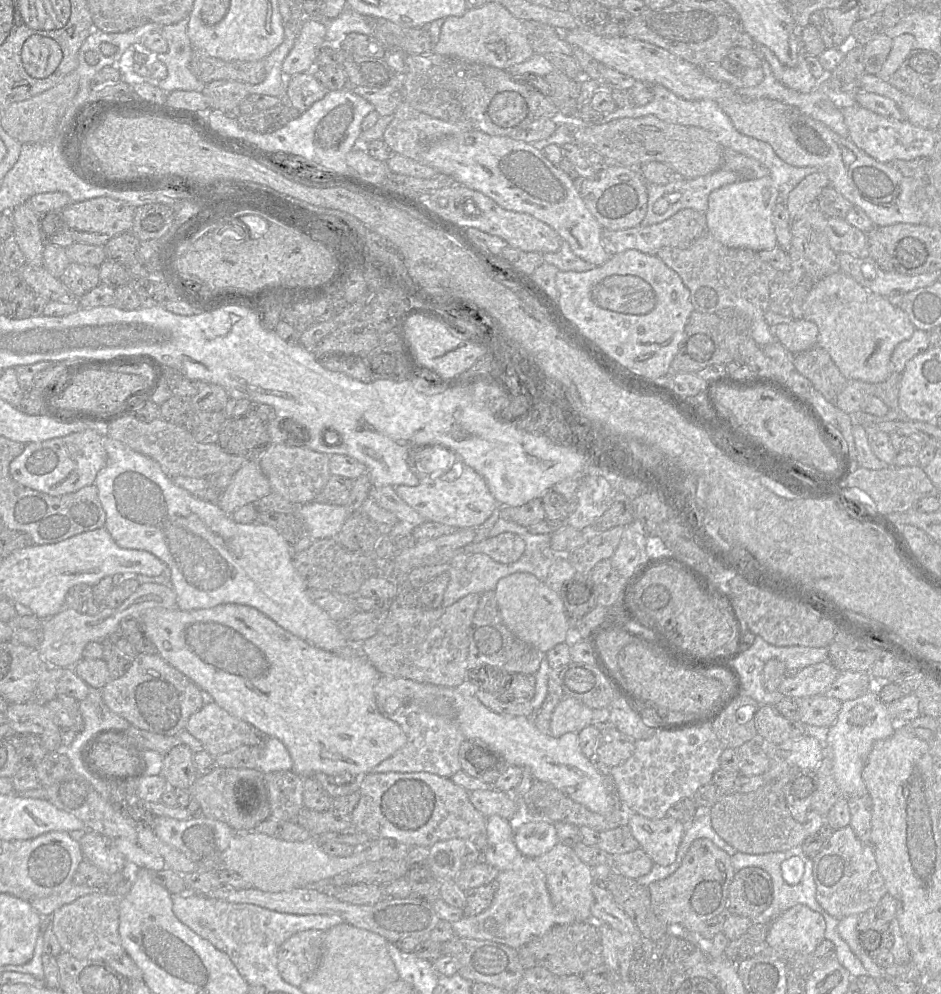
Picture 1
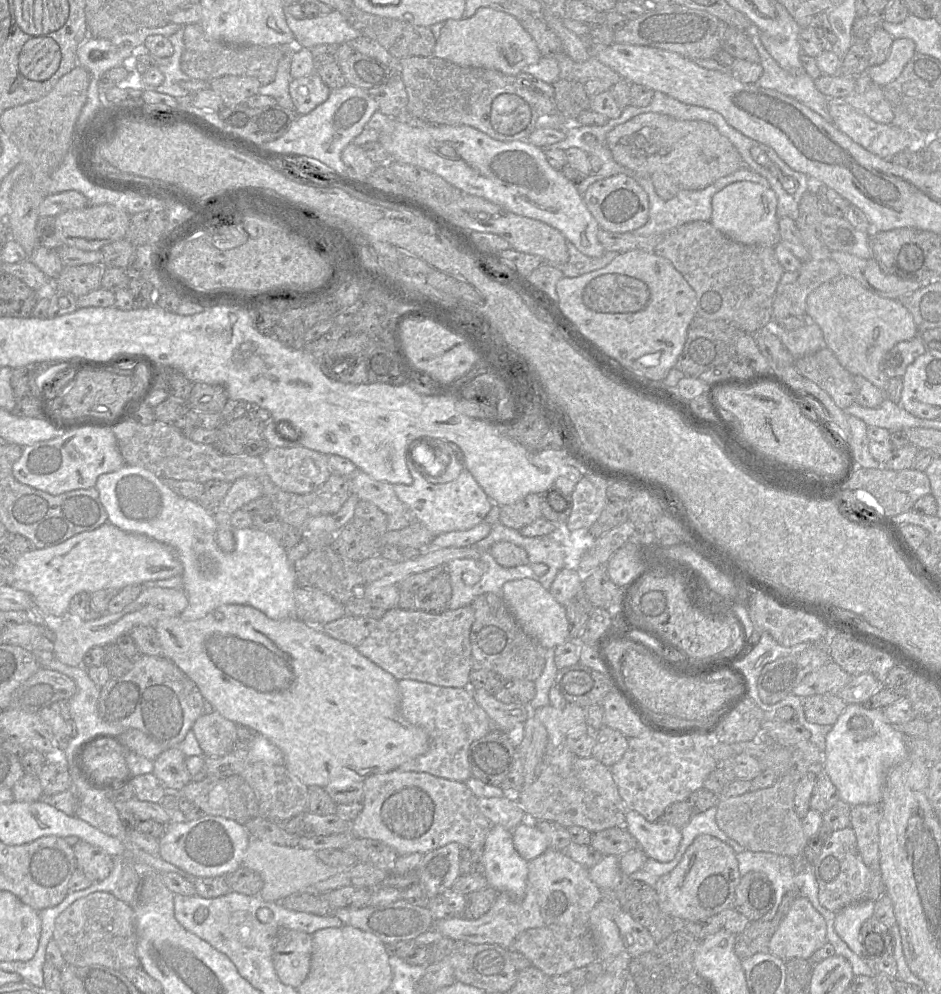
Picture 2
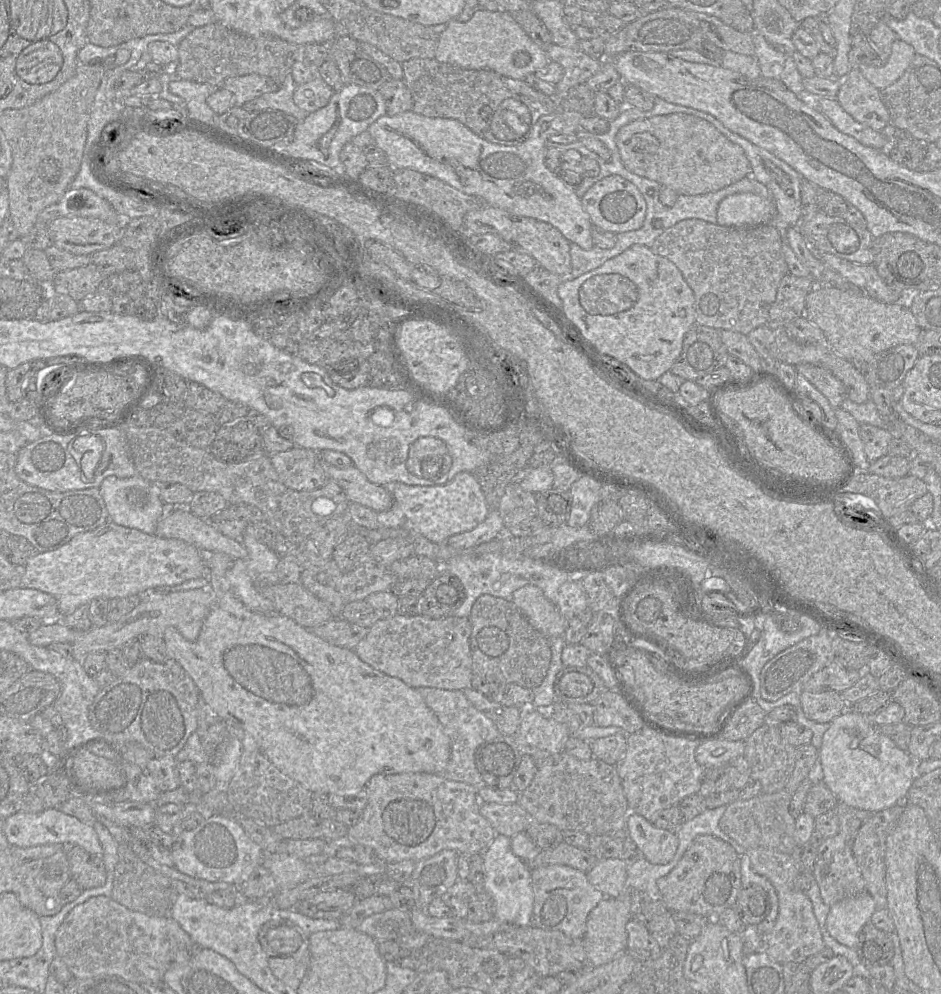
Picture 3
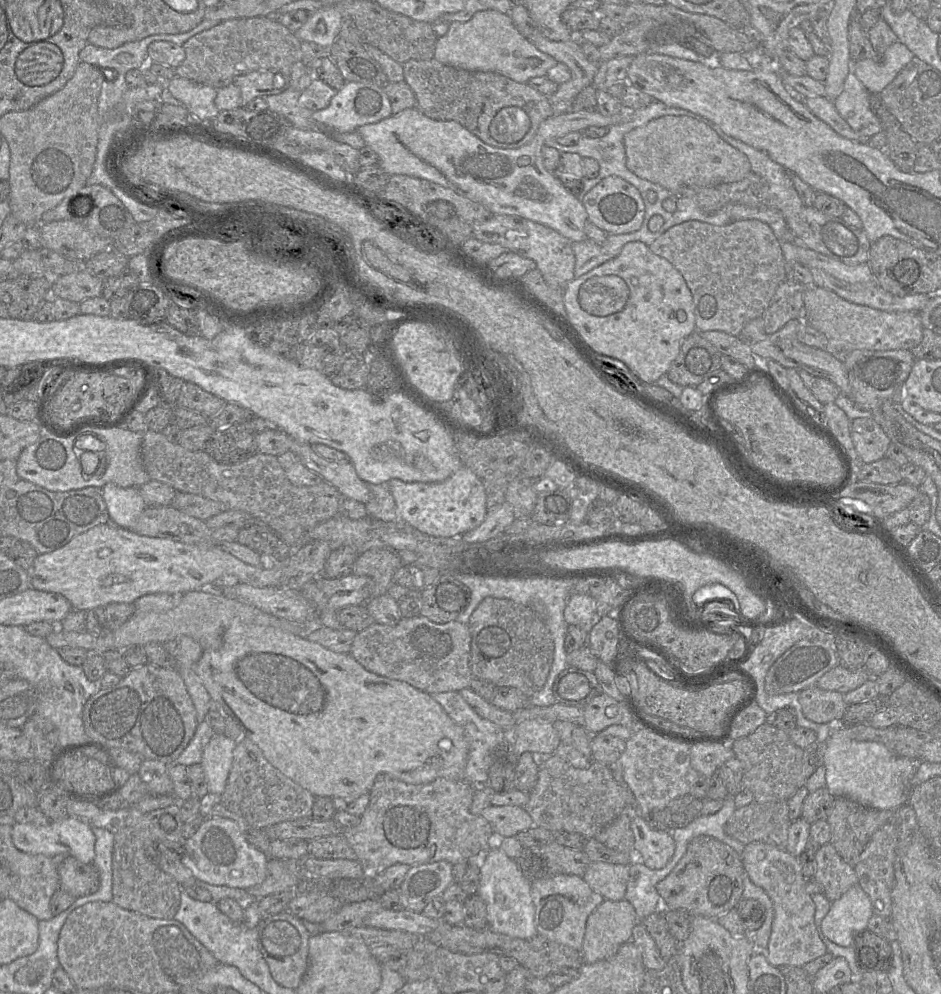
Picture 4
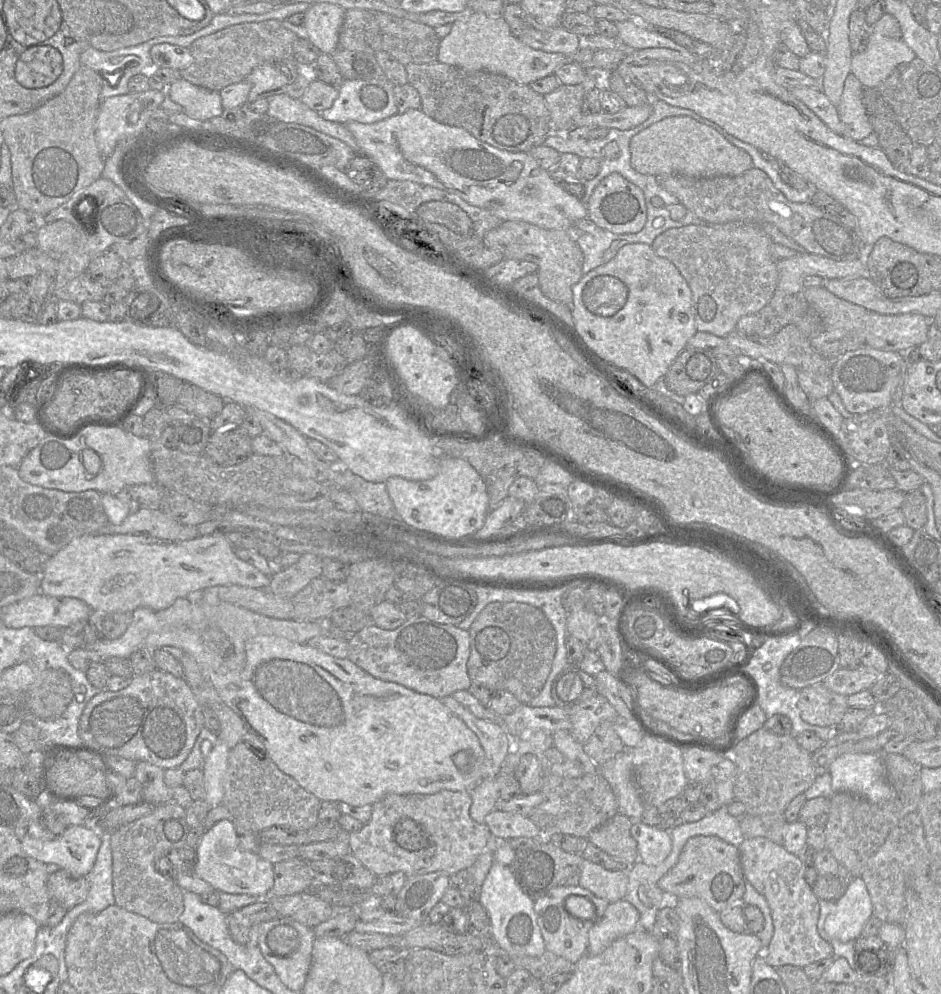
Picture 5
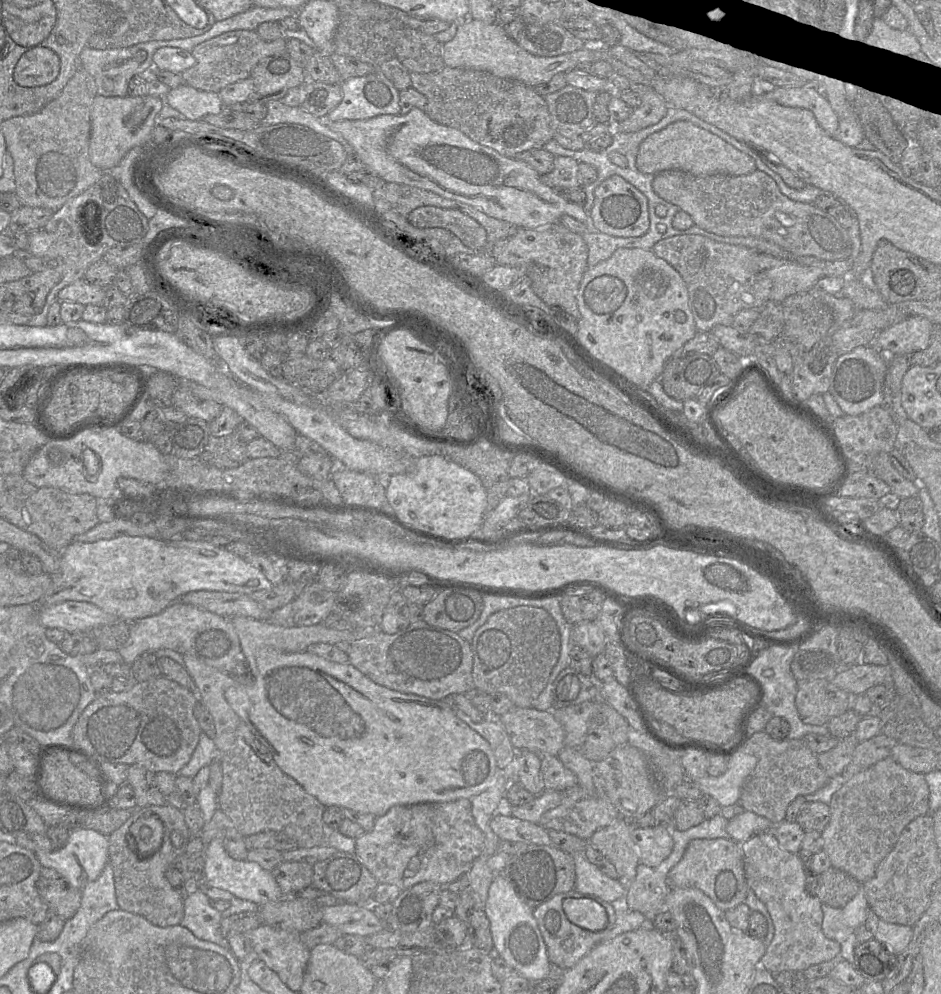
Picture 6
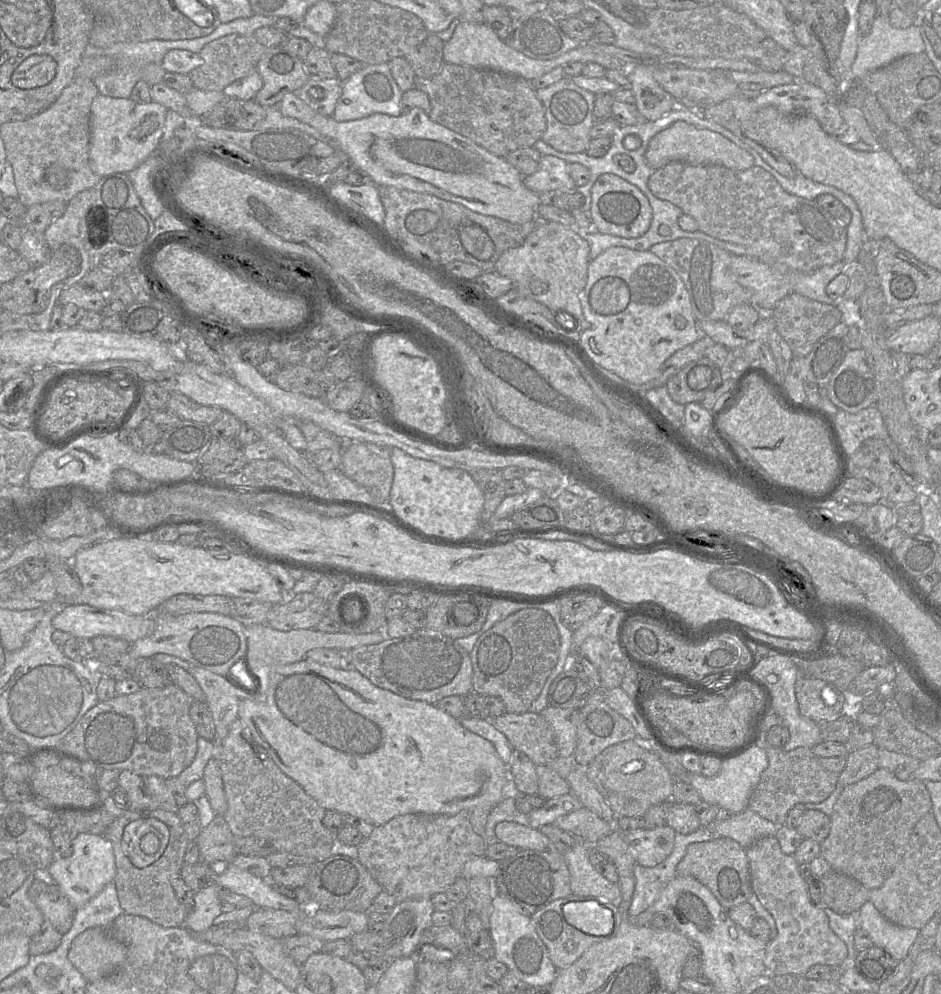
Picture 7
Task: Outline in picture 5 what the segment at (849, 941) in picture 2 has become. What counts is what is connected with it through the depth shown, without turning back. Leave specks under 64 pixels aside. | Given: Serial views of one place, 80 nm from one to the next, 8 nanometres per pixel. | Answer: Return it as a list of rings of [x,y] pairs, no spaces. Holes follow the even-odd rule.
[[[853,877],[827,916],[824,930],[829,937],[841,942],[855,941],[872,915],[871,898],[865,882],[861,877]]]

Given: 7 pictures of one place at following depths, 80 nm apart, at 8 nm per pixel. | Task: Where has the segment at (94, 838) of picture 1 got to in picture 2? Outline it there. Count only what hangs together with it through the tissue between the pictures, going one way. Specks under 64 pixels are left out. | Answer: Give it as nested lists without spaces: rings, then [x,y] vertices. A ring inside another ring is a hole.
[[[79,840],[73,847],[77,869],[94,883],[103,881],[113,869],[113,857],[99,847]]]

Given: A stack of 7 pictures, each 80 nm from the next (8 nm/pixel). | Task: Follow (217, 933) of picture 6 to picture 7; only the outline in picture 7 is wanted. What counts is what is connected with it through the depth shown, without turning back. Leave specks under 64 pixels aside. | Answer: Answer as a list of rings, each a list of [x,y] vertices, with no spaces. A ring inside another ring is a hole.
[[[212,884],[195,892],[194,905],[188,911],[183,924],[192,934],[207,931],[213,925],[214,919],[222,913],[222,891],[220,886]]]

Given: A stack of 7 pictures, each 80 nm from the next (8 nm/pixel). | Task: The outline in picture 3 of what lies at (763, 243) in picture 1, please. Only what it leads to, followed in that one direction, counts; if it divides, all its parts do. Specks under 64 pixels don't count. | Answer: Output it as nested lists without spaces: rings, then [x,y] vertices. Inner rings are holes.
[[[736,193],[725,197],[717,209],[717,223],[727,227],[753,227],[772,224],[776,216],[776,207],[771,197],[763,198],[755,193]]]

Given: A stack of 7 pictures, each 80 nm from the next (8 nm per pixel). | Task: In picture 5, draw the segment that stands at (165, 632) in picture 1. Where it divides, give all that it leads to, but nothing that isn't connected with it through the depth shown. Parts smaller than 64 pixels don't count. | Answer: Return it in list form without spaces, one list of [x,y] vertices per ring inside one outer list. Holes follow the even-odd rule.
[[[258,635],[245,643],[245,660],[239,669],[213,675],[213,686],[223,702],[240,718],[246,732],[262,742],[270,759],[284,774],[320,801],[344,802],[352,806],[373,805],[387,794],[434,794],[442,790],[469,792],[484,779],[485,753],[477,735],[438,698],[411,690],[395,682],[368,674],[348,658],[336,658],[307,644],[283,637]]]

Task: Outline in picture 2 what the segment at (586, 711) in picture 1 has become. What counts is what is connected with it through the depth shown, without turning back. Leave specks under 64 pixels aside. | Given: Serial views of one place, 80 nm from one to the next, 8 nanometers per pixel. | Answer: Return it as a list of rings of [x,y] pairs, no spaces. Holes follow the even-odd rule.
[[[567,703],[563,708],[546,705],[531,711],[531,714],[544,725],[550,748],[559,747],[569,730],[585,723],[584,708],[575,703]]]

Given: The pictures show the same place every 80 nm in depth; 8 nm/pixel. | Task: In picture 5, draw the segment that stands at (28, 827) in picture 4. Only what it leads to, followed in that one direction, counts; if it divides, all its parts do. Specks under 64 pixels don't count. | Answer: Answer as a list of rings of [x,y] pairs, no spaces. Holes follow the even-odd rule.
[[[70,825],[52,840],[44,841],[29,836],[20,840],[23,851],[45,863],[56,864],[74,878],[91,872],[101,845],[98,831],[83,825]]]

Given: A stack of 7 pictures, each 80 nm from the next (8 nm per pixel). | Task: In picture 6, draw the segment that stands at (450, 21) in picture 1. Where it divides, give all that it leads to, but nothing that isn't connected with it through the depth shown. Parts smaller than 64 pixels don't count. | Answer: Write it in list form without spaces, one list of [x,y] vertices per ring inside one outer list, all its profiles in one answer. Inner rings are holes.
[[[471,17],[464,18],[464,22],[457,27],[455,36],[450,41],[442,44],[442,56],[446,66],[485,71],[498,77],[515,79],[531,87],[537,83],[549,81],[557,73],[566,73],[582,62],[593,63],[598,60],[603,60],[608,62],[613,68],[613,71],[619,74],[621,74],[621,69],[625,69],[625,67],[628,66],[612,57],[603,45],[585,44],[582,48],[574,52],[568,52],[557,56],[534,55],[518,45],[497,23],[484,22]]]

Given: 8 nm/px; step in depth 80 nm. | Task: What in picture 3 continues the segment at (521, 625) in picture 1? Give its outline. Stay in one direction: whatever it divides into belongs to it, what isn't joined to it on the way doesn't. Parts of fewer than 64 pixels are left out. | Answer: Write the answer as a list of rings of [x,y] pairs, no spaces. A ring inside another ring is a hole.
[[[525,585],[513,592],[512,602],[529,623],[548,638],[563,636],[567,620],[556,604],[548,600],[535,585]]]

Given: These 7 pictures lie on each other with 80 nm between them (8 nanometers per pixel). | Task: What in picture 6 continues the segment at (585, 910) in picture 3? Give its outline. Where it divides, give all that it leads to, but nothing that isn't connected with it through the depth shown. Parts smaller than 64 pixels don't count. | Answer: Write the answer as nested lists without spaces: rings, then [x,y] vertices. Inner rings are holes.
[[[573,889],[566,893],[557,894],[548,901],[542,903],[533,910],[533,915],[538,924],[544,942],[546,944],[550,963],[552,964],[553,967],[563,972],[564,970],[573,967],[594,946],[601,943],[603,940],[606,940],[606,936],[614,926],[616,917],[618,916],[618,906],[613,905],[609,902],[605,902],[594,895],[582,894]],[[567,898],[591,898],[600,903],[607,912],[608,916],[607,928],[604,931],[595,932],[585,930],[571,923],[567,919],[563,911],[563,901]]]

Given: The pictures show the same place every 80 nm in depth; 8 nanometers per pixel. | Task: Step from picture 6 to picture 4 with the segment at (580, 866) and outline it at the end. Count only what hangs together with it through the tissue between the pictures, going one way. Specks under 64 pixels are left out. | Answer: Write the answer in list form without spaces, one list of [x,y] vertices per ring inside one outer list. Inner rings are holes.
[[[591,862],[582,878],[604,899],[624,899],[629,880],[629,866],[606,862]]]

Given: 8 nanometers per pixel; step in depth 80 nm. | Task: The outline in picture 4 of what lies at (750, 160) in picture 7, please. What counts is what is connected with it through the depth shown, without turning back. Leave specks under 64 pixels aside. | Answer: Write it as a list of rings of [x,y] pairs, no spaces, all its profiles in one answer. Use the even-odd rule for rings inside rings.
[[[665,115],[651,120],[644,126],[634,128],[633,130],[627,132],[624,136],[624,147],[626,153],[626,166],[631,172],[640,178],[663,186],[664,188],[670,190],[674,195],[676,195],[677,198],[687,197],[680,195],[681,192],[683,192],[683,190],[685,190],[687,187],[710,187],[723,183],[738,182],[752,172],[750,161],[744,153],[723,140],[718,135],[718,133],[707,124],[686,115]]]

